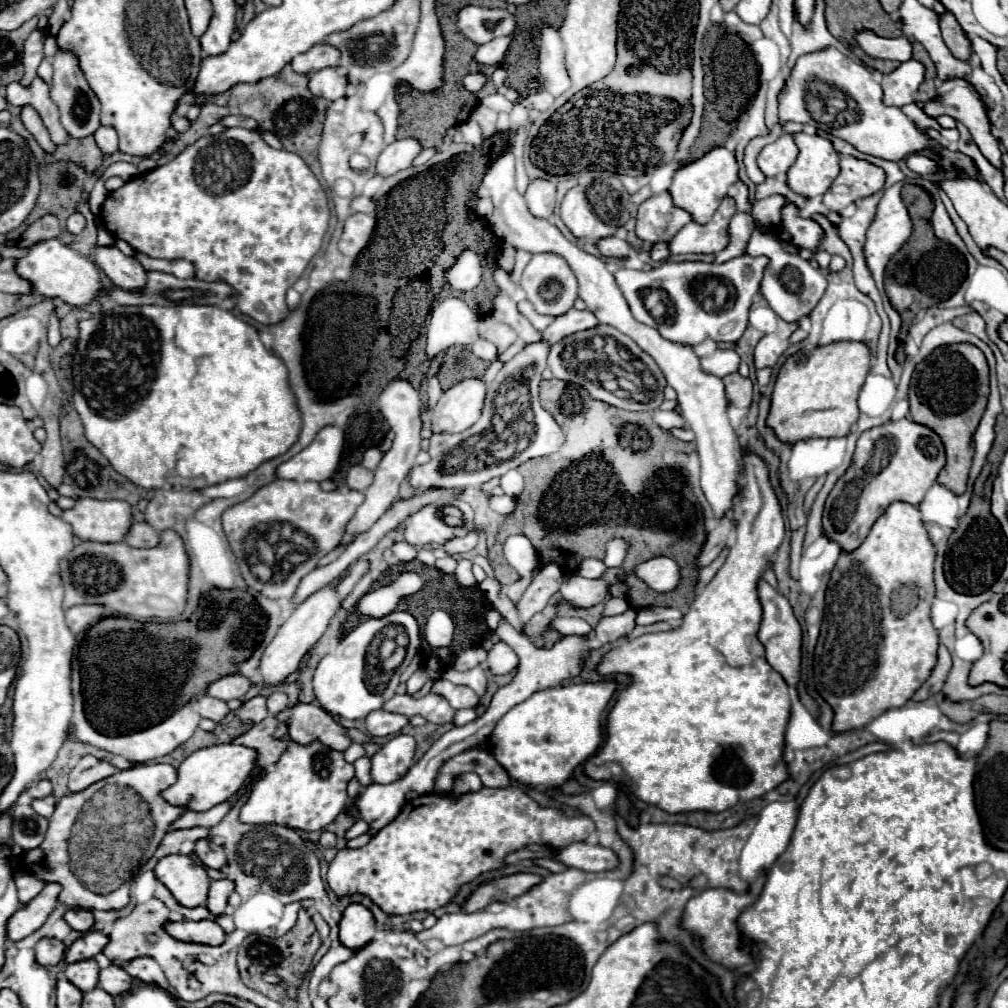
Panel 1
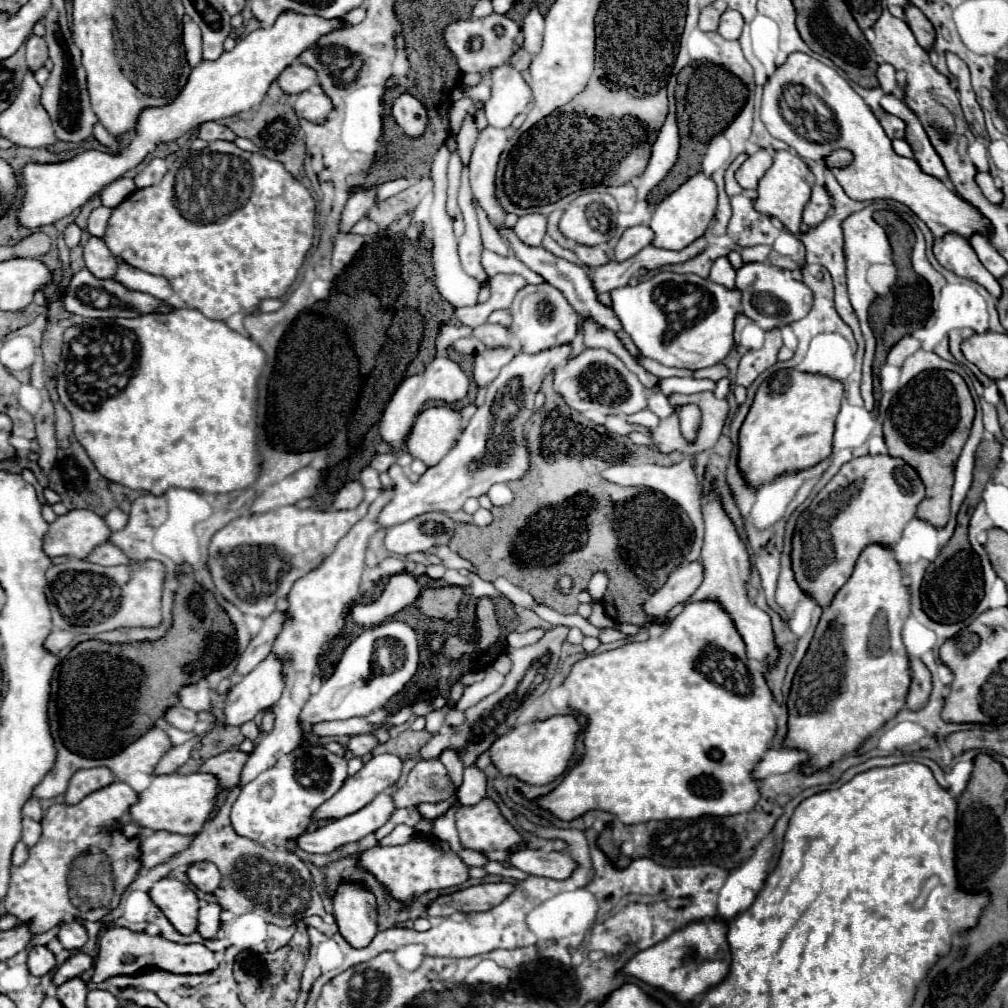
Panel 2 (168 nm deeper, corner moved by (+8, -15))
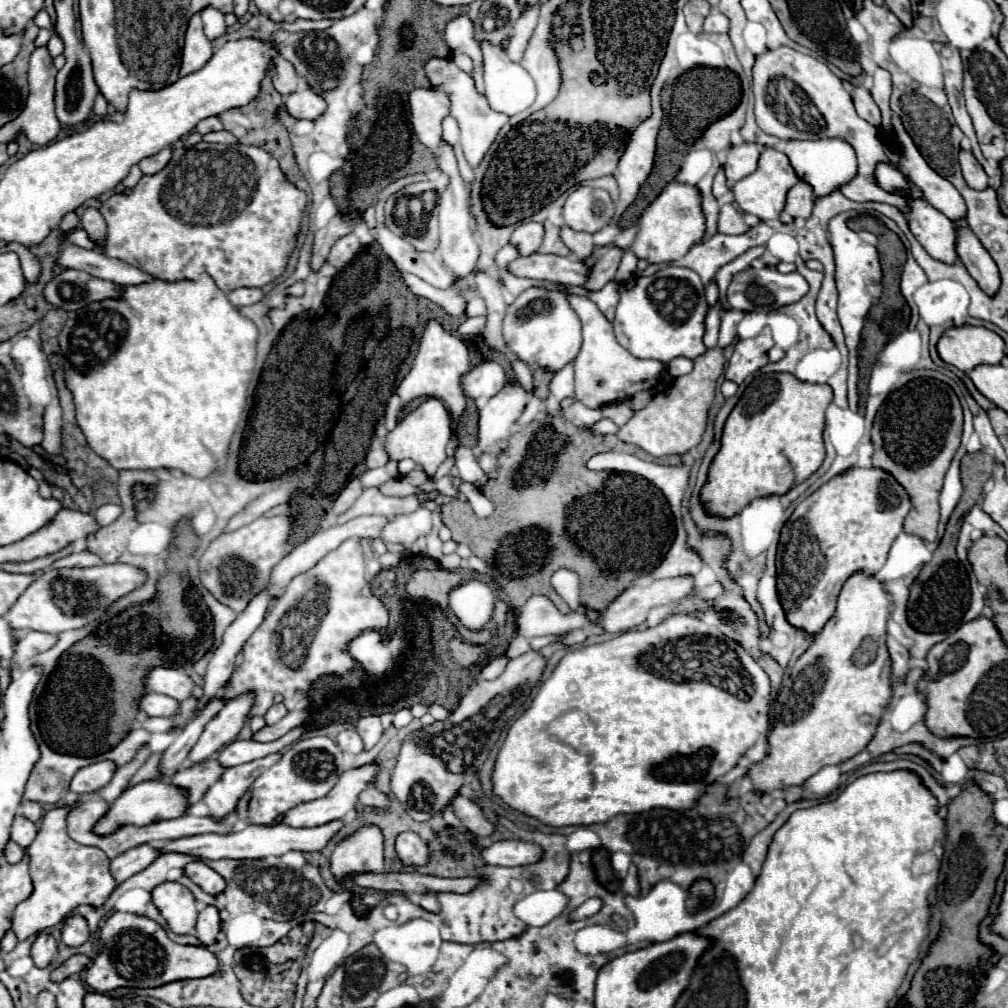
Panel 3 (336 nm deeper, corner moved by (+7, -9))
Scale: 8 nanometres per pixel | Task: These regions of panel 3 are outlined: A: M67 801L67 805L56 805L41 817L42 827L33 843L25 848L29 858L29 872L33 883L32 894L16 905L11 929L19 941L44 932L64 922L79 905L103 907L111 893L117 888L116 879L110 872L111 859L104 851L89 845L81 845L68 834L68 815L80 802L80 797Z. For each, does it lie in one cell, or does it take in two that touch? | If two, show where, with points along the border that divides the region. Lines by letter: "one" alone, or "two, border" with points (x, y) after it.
A: one

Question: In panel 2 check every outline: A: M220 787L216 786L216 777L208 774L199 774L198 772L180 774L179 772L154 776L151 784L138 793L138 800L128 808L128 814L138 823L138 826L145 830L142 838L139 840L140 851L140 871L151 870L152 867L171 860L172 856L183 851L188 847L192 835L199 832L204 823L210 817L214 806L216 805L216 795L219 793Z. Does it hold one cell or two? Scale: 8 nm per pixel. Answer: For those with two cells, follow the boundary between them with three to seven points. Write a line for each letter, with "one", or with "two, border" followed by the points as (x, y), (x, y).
A: two, border (145, 830), (168, 830), (191, 836)

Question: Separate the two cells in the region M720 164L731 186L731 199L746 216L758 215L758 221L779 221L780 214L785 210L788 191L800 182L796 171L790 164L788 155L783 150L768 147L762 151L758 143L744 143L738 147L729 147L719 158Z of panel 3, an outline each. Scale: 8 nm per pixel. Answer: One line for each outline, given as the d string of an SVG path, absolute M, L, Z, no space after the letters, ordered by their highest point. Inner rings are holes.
M744 143L744 145L729 147L725 150L719 160L729 186L754 173L761 154L762 145L758 143Z
M768 147L762 151L760 160L754 173L747 175L731 186L731 199L739 209L743 210L746 216L758 215L758 221L779 221L780 214L785 210L785 201L787 201L788 191L793 185L800 182L796 171L790 164L788 155L783 150L776 150Z

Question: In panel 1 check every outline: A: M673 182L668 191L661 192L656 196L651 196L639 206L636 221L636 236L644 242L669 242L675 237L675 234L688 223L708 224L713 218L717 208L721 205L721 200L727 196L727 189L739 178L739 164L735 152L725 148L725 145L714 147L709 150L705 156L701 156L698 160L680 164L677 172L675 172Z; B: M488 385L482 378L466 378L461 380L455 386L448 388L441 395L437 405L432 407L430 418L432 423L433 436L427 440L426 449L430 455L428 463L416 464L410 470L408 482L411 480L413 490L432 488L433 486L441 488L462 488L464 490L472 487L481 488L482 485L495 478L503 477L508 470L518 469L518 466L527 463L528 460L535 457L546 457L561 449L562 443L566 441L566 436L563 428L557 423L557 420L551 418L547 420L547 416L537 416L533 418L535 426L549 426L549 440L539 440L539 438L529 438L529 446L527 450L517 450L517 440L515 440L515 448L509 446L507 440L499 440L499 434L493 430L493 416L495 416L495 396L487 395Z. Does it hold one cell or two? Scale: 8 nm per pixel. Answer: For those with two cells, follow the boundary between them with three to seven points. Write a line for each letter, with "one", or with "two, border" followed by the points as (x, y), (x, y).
A: two, border (668, 190), (673, 202), (678, 207), (684, 208), (690, 214), (693, 221)
B: two, border (486, 396), (482, 411), (473, 425), (457, 432), (441, 431), (434, 433)

